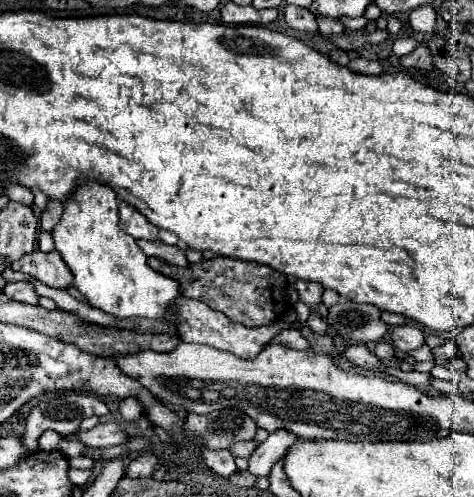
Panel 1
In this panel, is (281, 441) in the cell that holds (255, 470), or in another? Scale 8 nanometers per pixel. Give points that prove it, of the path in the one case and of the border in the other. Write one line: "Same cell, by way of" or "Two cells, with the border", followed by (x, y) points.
Same cell, by way of (268, 456)

